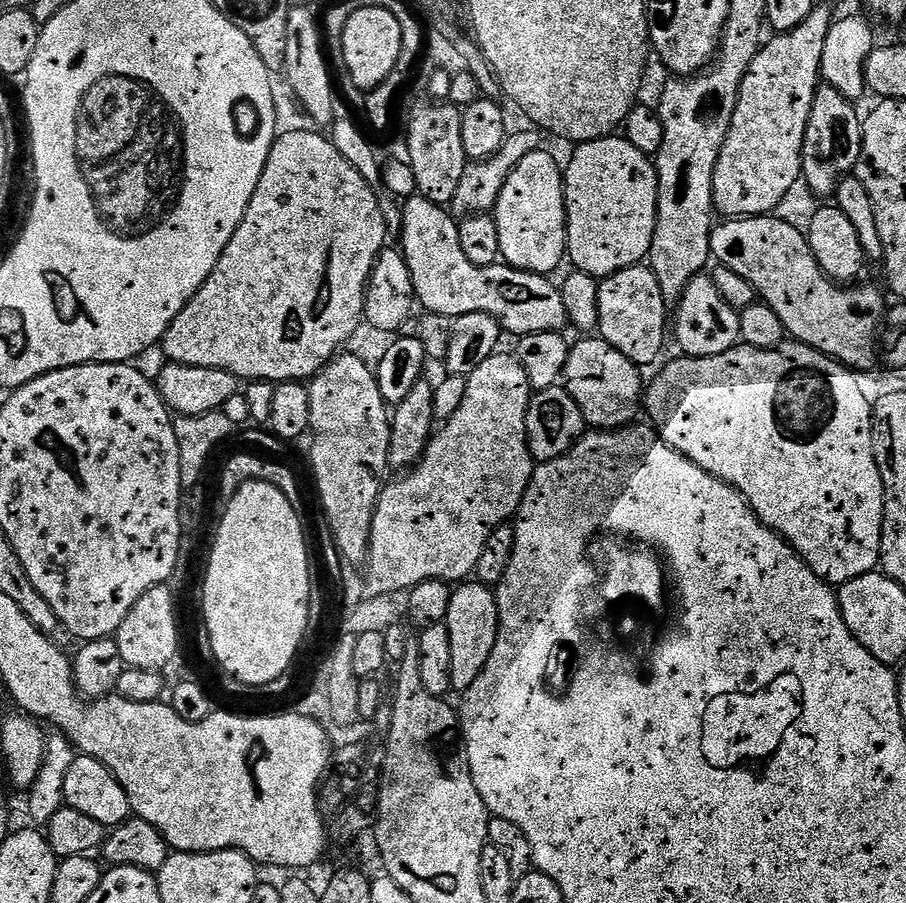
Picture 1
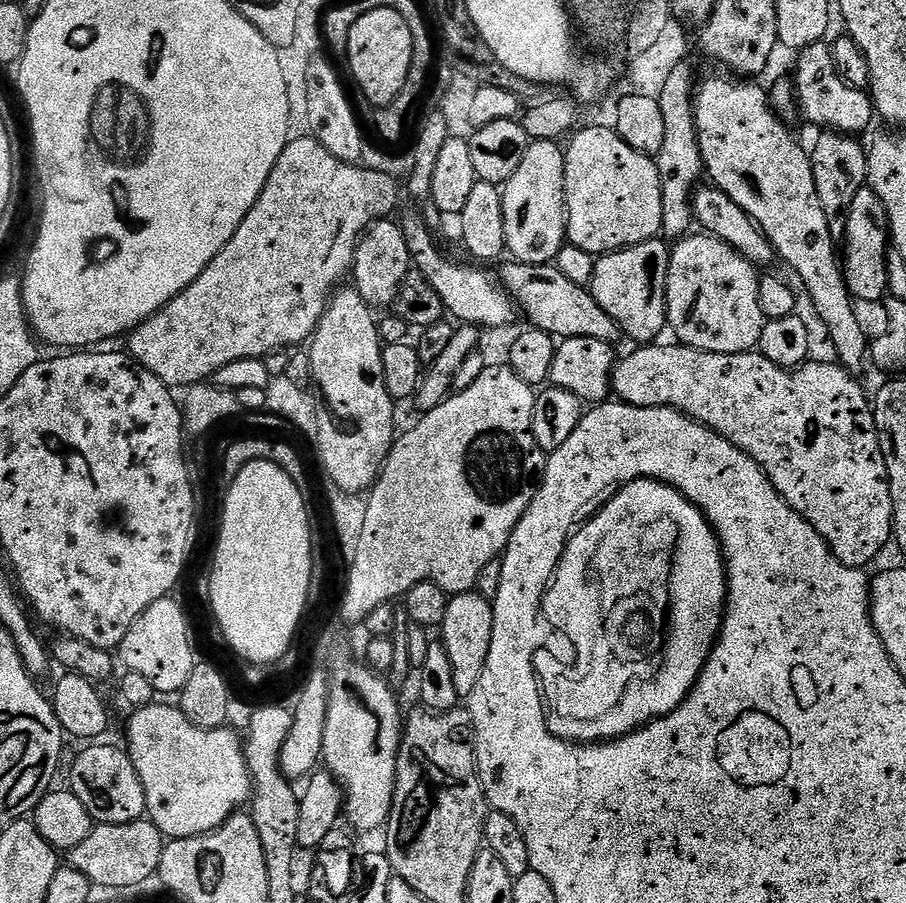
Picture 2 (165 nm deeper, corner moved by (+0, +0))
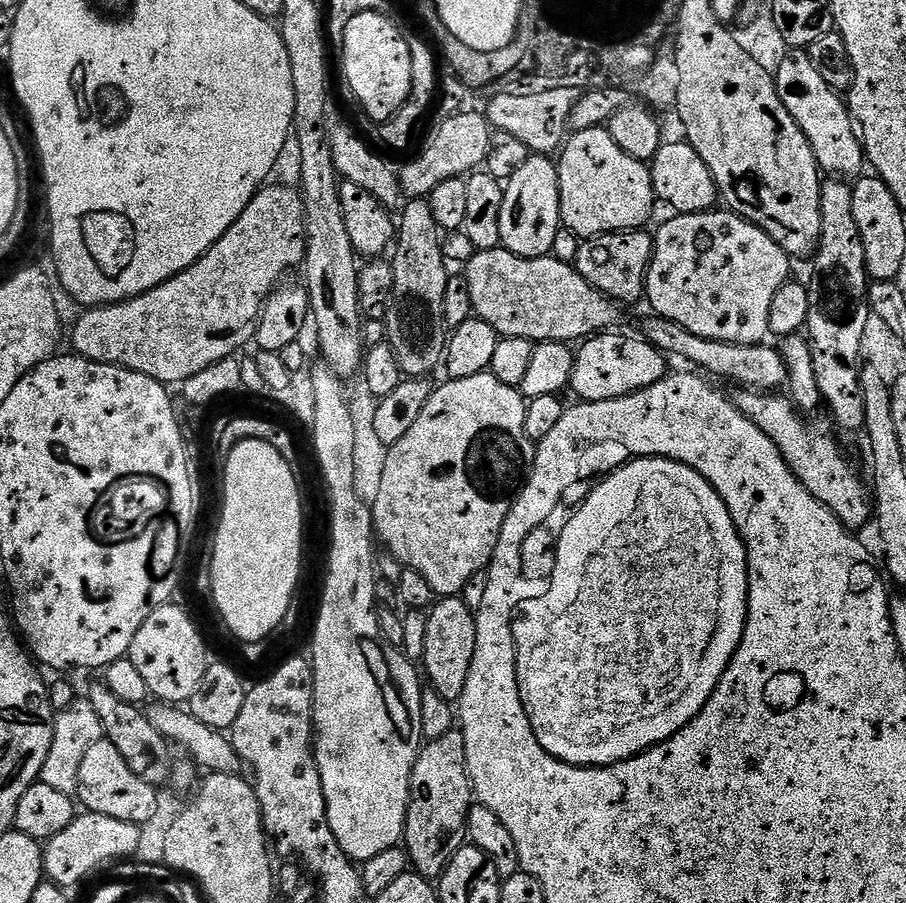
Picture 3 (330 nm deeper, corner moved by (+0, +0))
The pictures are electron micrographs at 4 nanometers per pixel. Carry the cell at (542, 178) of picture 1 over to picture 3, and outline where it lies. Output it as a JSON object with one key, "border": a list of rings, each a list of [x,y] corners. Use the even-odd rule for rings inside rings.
{"border":[[[532,154],[528,161],[506,181],[502,218],[500,219],[500,243],[506,251],[524,259],[538,259],[549,255],[554,246],[554,236],[562,227],[560,218],[560,174],[555,163],[547,155]]]}

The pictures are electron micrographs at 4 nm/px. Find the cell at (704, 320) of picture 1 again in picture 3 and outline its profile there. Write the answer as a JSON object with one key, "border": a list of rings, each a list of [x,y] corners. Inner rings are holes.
{"border":[[[731,210],[720,211],[682,212],[673,215],[671,217],[673,220],[666,221],[660,229],[655,229],[652,246],[652,265],[648,267],[646,300],[647,303],[652,303],[651,311],[655,315],[666,318],[670,322],[678,322],[678,326],[690,330],[690,334],[698,334],[698,338],[710,338],[714,342],[730,342],[731,344],[762,344],[770,336],[768,327],[770,326],[770,306],[774,303],[774,294],[778,294],[778,290],[782,290],[782,286],[789,283],[791,276],[788,275],[792,272],[794,260],[793,257],[786,254],[786,250],[782,250],[782,246],[778,246],[778,242],[774,242],[774,238],[770,238],[770,234],[766,234],[766,230],[754,226],[737,212]]]}

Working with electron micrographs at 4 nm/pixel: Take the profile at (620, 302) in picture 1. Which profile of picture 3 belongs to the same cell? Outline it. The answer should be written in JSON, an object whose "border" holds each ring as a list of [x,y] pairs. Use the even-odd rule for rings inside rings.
{"border":[[[648,230],[631,232],[607,232],[601,236],[589,236],[580,240],[580,248],[574,263],[578,274],[609,299],[621,305],[643,301],[646,296],[648,267],[652,265],[654,236]]]}

